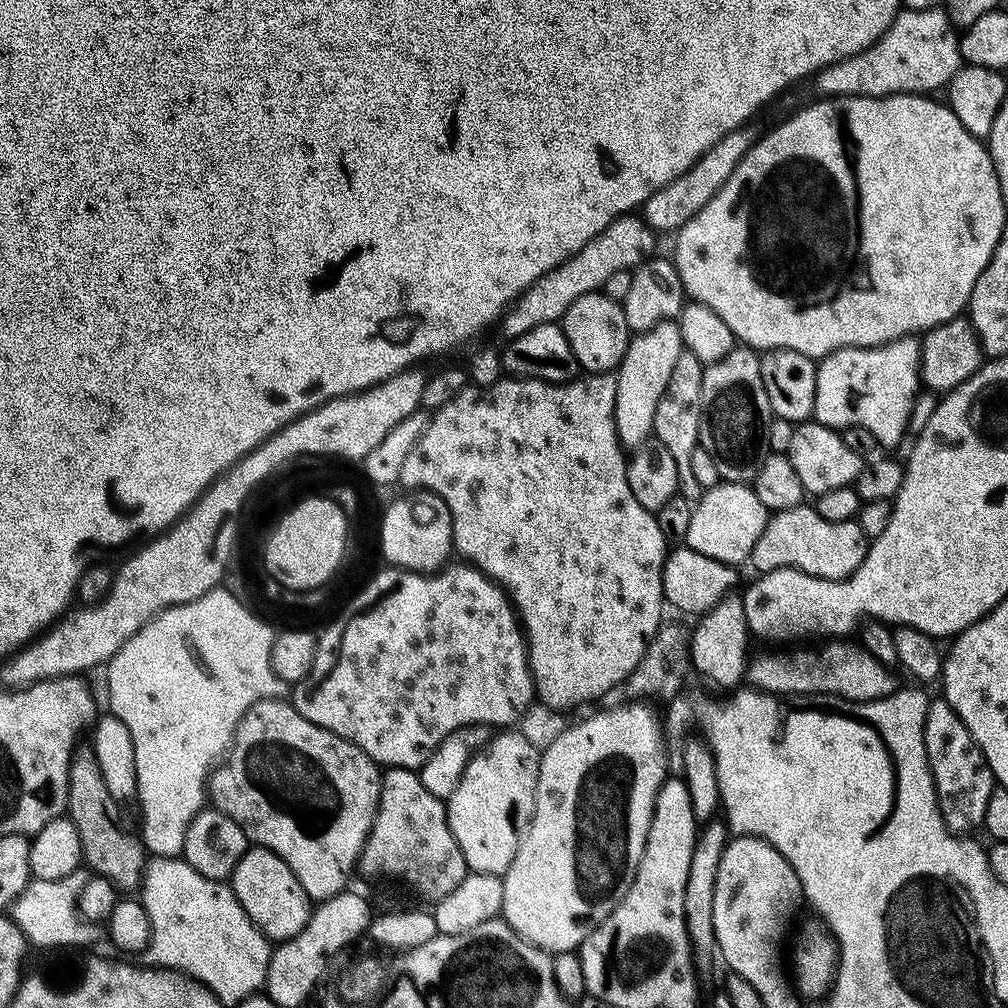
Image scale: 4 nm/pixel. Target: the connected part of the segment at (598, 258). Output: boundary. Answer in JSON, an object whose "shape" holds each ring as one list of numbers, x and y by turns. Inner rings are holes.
{"shape":[[639,215,620,216,606,230,602,230,582,250,578,250,570,258,566,258,558,266,554,266,542,278,535,280,518,299,513,300,502,317,505,337,521,336,526,330,534,330,534,326,546,326,563,321,566,310,582,298,587,292,599,292,613,274,635,269,653,255,657,237]]}

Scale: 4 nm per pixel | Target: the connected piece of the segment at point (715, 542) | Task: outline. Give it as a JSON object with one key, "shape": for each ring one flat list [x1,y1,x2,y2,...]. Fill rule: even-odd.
{"shape":[[721,482,713,488,705,488,700,493,700,499,692,504,690,526,686,537,687,547,698,554,706,554,706,558,714,558,723,564,740,566,747,561,754,550,754,542,762,538,762,530,768,524,770,513,762,502,758,502,758,494,748,482]]}

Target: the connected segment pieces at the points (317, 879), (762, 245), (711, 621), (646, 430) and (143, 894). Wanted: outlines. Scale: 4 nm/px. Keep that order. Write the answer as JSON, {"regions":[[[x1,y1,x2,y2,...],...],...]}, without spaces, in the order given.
{"regions":[[[277,698,275,700,263,700,254,706,250,706,250,710,246,710,246,714,236,727,232,747,228,749,223,759,215,765,214,771,208,777,206,796,211,807,230,818,234,818,234,822,238,822,238,826,242,826,242,830,253,845,278,854,278,858,282,858,282,862,286,862,286,866,290,866,290,870,294,870,294,878,298,878,298,882,302,882,302,890,306,890,309,900,319,902,329,900,334,894,343,892,349,887,348,879,351,878,352,872,354,876,357,871,360,851,364,848,364,843,370,834,372,823,376,817,378,802,380,801,381,779,381,765,367,756,361,748,354,746,346,738,342,738,322,726,314,726,314,722,302,718,302,714,298,714,298,710,287,699]],[[924,94,820,98,817,104,808,104,797,116,782,121,773,132,765,136,763,133,714,198,710,198,710,202,675,233,674,263,682,278,685,297,702,306,710,306,710,310,730,326,741,345,753,350,785,348,813,358,826,357,840,348,874,348,903,336,923,334,948,320,957,319,967,309,974,282,978,282,998,246,998,238,1006,226,1006,202,987,147,968,133,947,103,940,101,939,104,932,99,936,98]],[[736,594,726,595,697,620,700,621,697,622,696,629,692,628,690,632,691,667,695,671,697,668,710,683,717,684,720,688,728,688,724,690,735,689,745,679,750,659,750,633,743,599]],[[663,320,658,326,637,332,629,339,626,354,615,373,616,405,612,415,616,419,616,434,625,449,634,449,653,435,654,410,658,410,666,382,670,382,674,362,678,362,685,350,676,320]],[[152,862,144,869,138,896,152,927,152,940,148,944,147,955,152,956,153,965,183,972,199,984,207,984,208,989,225,1006,237,1006,244,999,257,995,263,989,266,970,272,957,270,941,248,917,246,910,242,910,238,898,227,883,202,878,198,870,183,862,177,864]]]}

